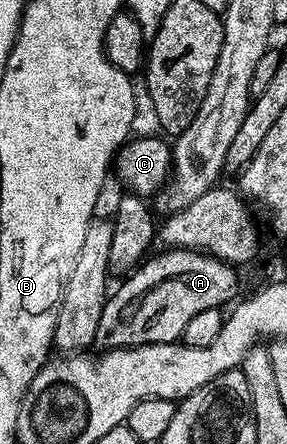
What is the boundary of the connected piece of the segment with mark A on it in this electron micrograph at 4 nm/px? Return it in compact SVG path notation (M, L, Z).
M169 248L161 253L165 254L154 253L146 257L145 261L126 277L129 279L118 290L116 287L105 299L96 341L102 351L126 350L132 346L178 341L184 335L187 323L194 316L199 316L199 312L221 310L238 297L237 274L233 271L236 269L230 263L214 258L211 254L202 254L199 250Z

